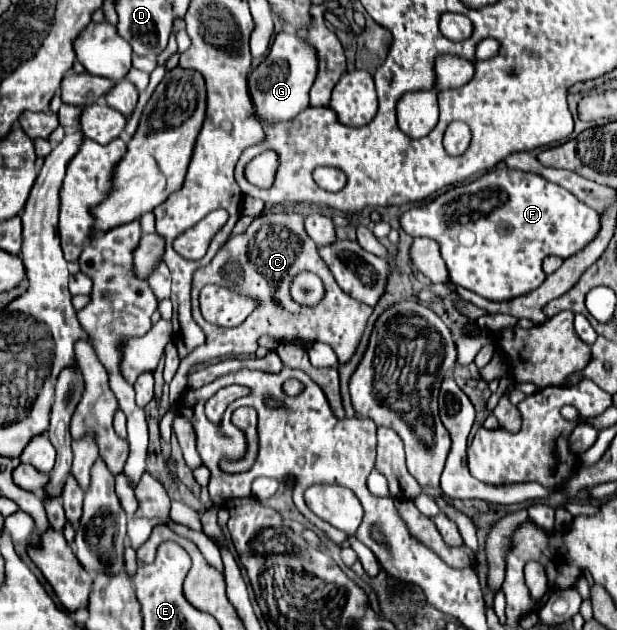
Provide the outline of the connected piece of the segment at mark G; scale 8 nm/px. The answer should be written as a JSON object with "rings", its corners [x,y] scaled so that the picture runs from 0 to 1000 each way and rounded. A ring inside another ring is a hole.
{"rings":[[[455,49],[446,59],[429,97],[410,113],[404,129],[417,183],[429,186],[433,192],[468,192],[472,186],[481,186],[491,173],[501,170],[501,141],[511,129],[514,106],[517,87],[501,71],[501,65],[491,56]]]}

